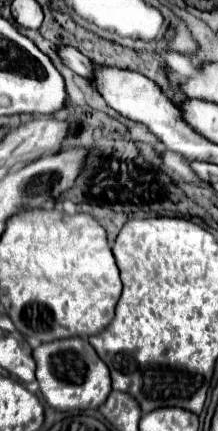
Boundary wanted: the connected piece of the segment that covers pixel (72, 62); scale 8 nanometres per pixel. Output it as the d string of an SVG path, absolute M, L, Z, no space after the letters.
M58 47L58 53L60 53L60 57L68 69L72 69L74 73L92 81L92 69L96 69L96 67L88 57L78 53L74 47Z

